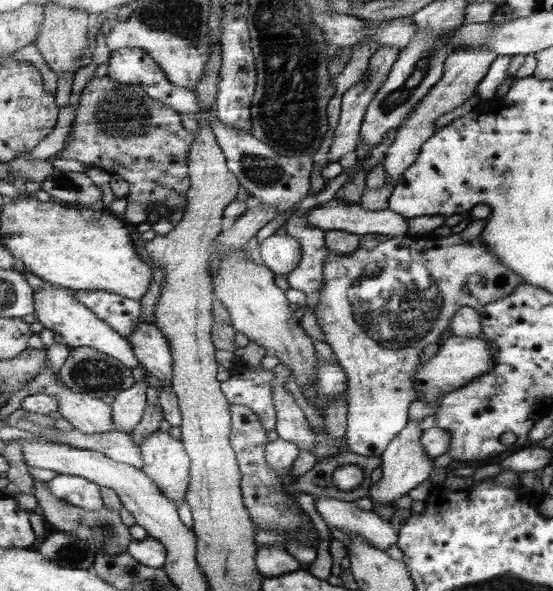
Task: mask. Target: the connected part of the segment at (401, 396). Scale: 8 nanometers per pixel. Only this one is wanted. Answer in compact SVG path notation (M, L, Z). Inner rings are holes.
M453 232L448 237L434 238L430 236L414 238L404 234L389 237L388 240L385 240L382 244L377 244L374 248L359 246L350 254L341 254L332 252L331 250L327 251L329 255L324 262L324 267L322 267L324 269L324 287L322 287L318 305L314 309L314 316L316 316L318 326L320 326L324 334L325 342L334 350L337 361L348 375L348 391L345 392L345 400L348 406L347 427L344 435L347 438L348 450L367 457L380 456L385 451L385 448L393 442L394 438L409 424L408 410L412 402L416 401L415 383L420 367L422 348L428 346L428 344L440 344L442 332L448 328L448 324L453 321L453 317L463 307L468 306L474 308L476 311L480 311L486 305L510 295L510 293L514 292L514 288L525 283L510 268L502 265L502 261L499 261L499 258L491 252L480 235L465 241L460 234Z

